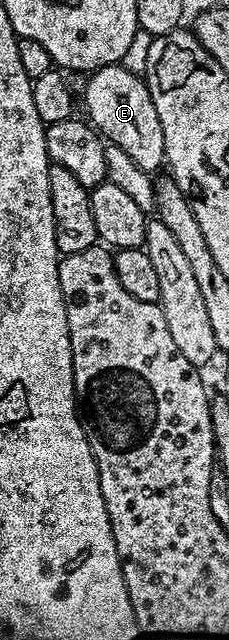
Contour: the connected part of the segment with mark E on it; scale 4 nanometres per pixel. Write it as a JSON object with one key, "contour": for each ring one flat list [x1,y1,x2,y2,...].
{"contour":[[121,63,115,65,105,65,101,69,94,69,92,73,88,74,87,80,89,81,85,85,85,109,89,114,87,114,88,120,91,122,94,129,101,134,102,138,110,145,118,145,127,151,127,155,131,157,145,171,147,174,153,175,158,172,157,168,162,168,162,165,166,162,165,160,165,144,163,143,163,123,159,123,159,111,155,111,155,103,151,103,151,91,149,86,145,84,144,80,140,76,132,73,131,71,124,68]]}

